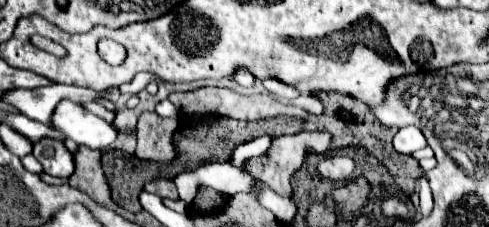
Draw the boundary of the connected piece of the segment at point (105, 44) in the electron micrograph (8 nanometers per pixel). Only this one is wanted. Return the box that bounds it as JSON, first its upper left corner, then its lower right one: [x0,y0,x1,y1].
[98,39,126,65]

